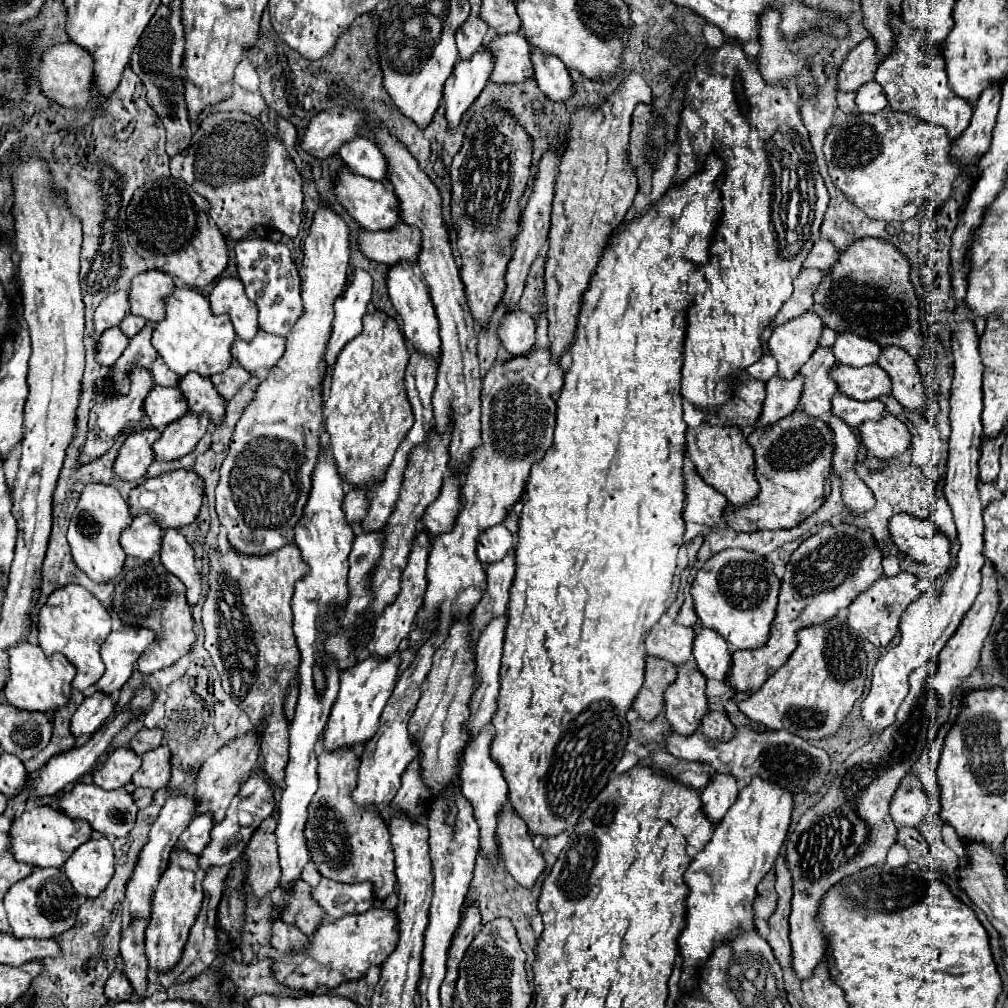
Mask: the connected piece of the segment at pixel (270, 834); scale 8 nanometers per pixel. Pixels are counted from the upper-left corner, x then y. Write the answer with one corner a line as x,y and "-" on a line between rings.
274,817
264,819
242,853
242,857
248,861
246,883
258,897
264,897
266,893
274,891
280,883
280,863
274,829
276,819

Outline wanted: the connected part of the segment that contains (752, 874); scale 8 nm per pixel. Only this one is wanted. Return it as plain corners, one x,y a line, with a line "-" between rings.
724,773
712,775
712,783
702,791
702,803
708,819
718,825
712,839
704,845
702,851
698,851
684,875
684,881
690,887
690,895
686,927
678,937
680,953
684,957
682,979
678,983
682,991
688,991
692,985
696,985
698,969
706,963
714,947
728,943
736,935
756,927
752,911
756,885
774,867
774,861
788,833
794,807
790,791
776,787
774,783
756,779
754,775
752,783
748,783
738,793
738,781

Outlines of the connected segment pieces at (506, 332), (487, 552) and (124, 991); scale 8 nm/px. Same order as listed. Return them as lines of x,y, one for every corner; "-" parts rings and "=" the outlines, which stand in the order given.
510,311
498,323
496,335
510,355
526,355
534,347
536,323
524,311
=
494,525
480,535
476,545
476,555
484,565
488,565
500,561
512,547
514,545
512,545
510,531
504,525
=
114,971
104,987
104,993
110,1003
118,1003
118,1001
128,1001
134,995
134,989
122,971

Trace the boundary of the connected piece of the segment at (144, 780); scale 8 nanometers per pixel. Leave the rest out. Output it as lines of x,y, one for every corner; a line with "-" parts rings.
160,745
142,755
142,767
132,775
132,783
136,787
148,789
162,789
168,785
170,779
170,751
168,747

